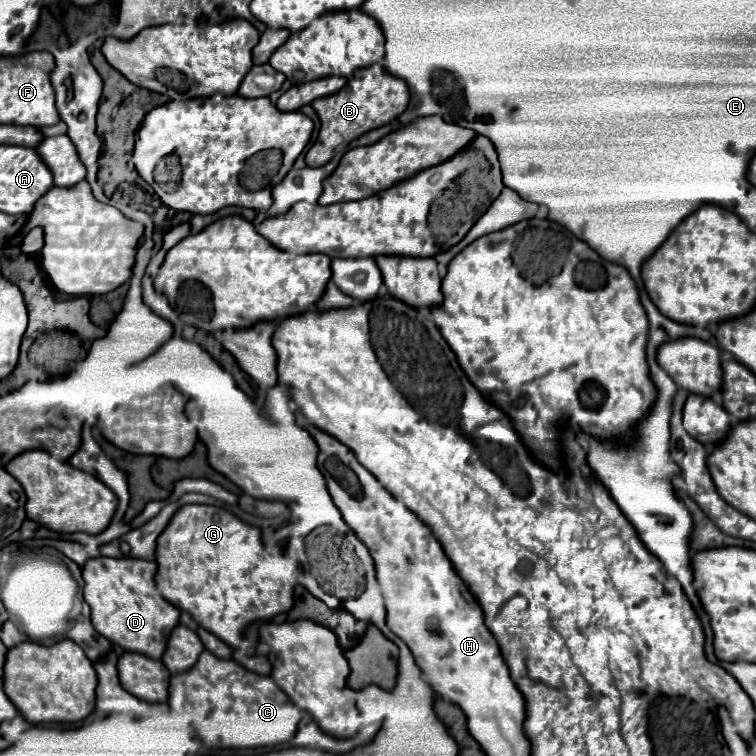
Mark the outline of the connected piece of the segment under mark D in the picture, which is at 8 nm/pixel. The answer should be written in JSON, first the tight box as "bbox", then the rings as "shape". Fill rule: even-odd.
{"bbox":[83,558,179,660],"shape":[[[95,558],[83,566],[85,602],[91,606],[95,630],[125,652],[137,652],[159,660],[167,648],[171,630],[179,622],[179,610],[163,600],[155,586],[155,562]]]}

